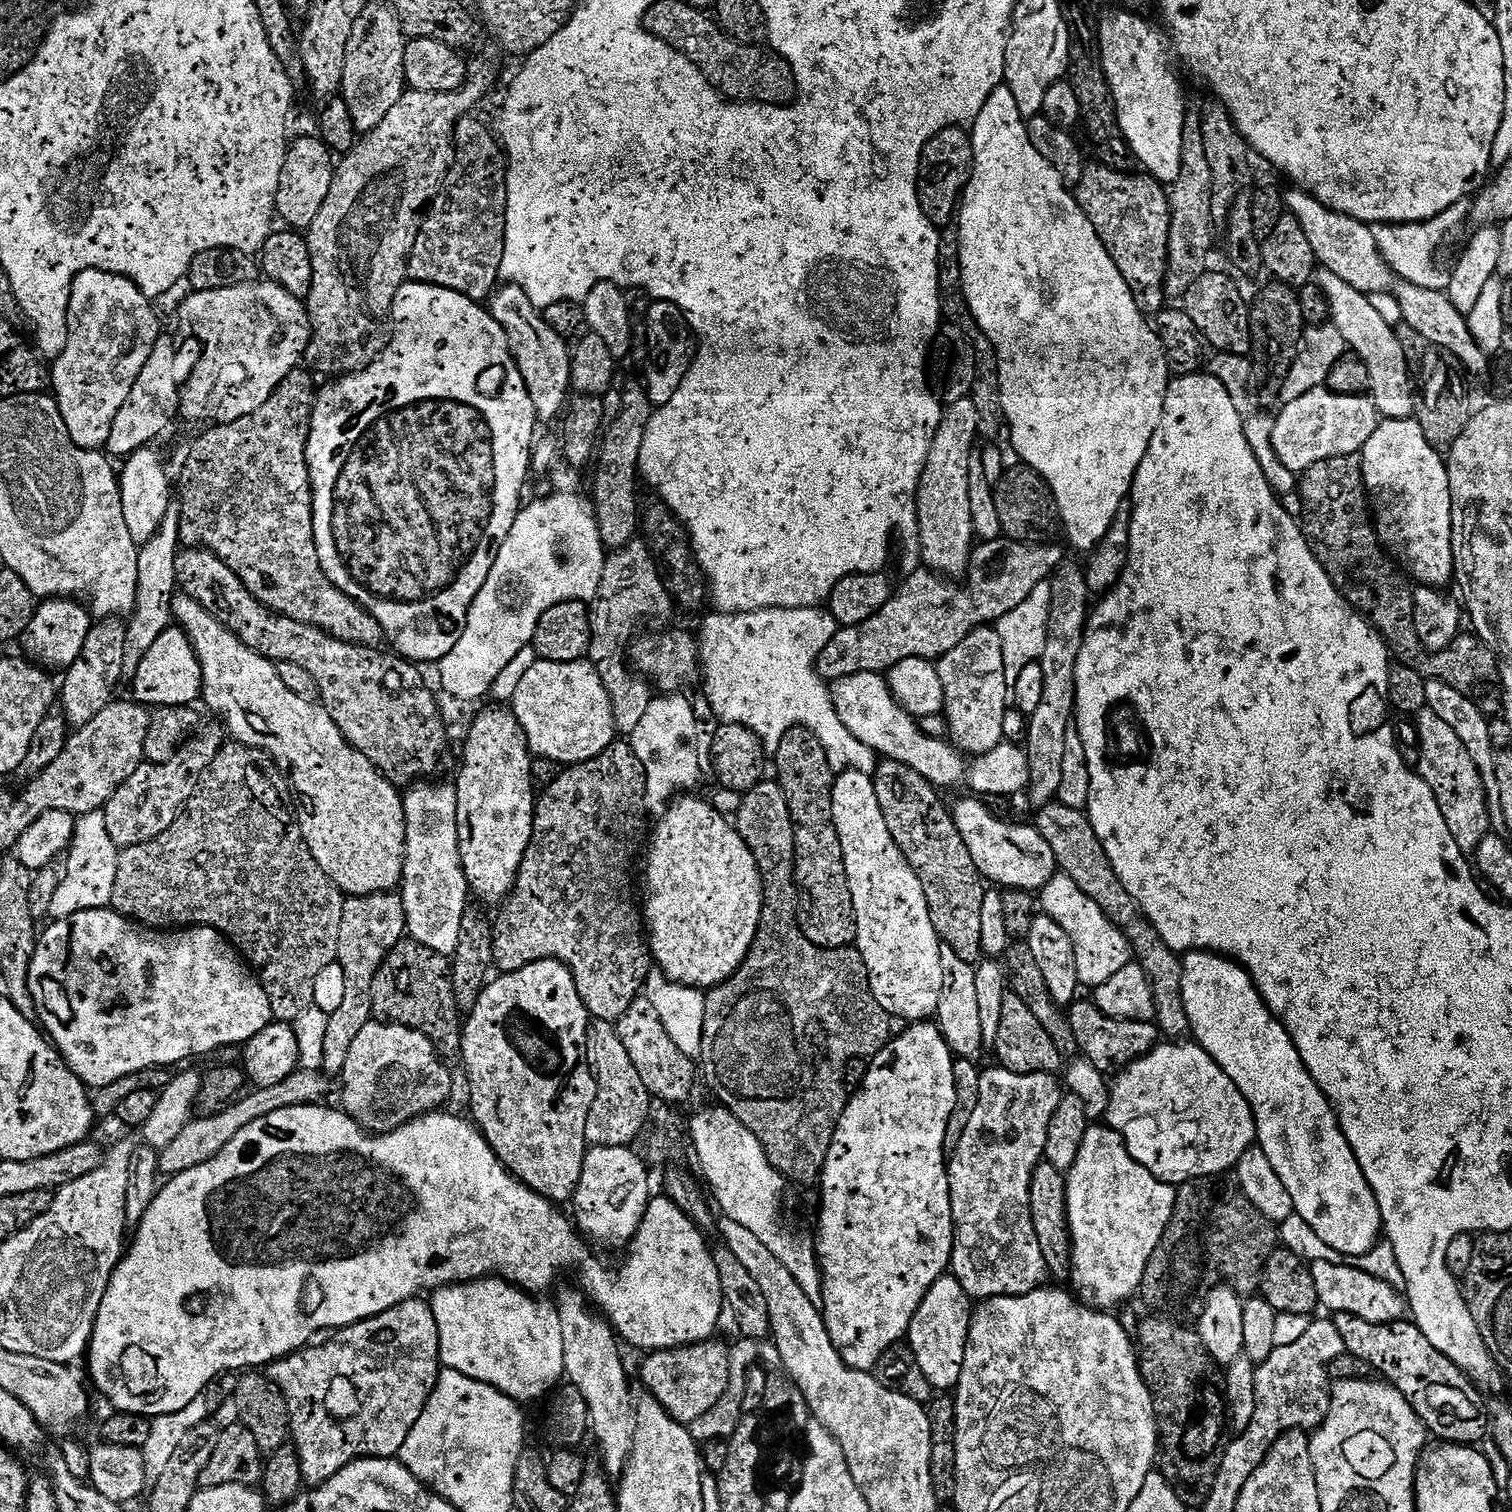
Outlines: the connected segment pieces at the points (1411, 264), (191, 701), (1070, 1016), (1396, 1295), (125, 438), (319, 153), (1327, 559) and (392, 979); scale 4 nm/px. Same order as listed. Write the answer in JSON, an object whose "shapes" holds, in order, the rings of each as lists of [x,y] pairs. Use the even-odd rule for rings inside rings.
{"shapes":[[[[1471,199],[1454,202],[1442,214],[1438,214],[1429,220],[1423,220],[1420,224],[1374,224],[1371,225],[1374,234],[1374,242],[1378,242],[1380,253],[1384,260],[1392,268],[1393,273],[1403,283],[1422,286],[1423,288],[1443,289],[1447,285],[1449,273],[1440,265],[1440,260],[1436,255],[1440,252],[1440,247],[1463,226],[1469,223],[1472,215],[1473,201]]],[[[176,626],[165,629],[142,658],[136,676],[130,680],[130,686],[133,692],[131,695],[137,704],[155,706],[157,709],[195,705],[197,703],[195,700],[201,699],[204,683],[200,663],[192,649],[192,643],[188,641],[188,635]]],[[[1077,999],[1067,1009],[1066,1015],[1067,1022],[1073,1027],[1083,1059],[1090,1061],[1103,1074],[1123,1072],[1129,1064],[1147,1055],[1162,1040],[1162,1033],[1155,1023],[1115,1020],[1102,1014],[1102,1010],[1098,1010],[1098,1006],[1091,999]]],[[[1320,1260],[1311,1265],[1317,1298],[1332,1314],[1345,1312],[1362,1318],[1371,1324],[1395,1324],[1406,1316],[1406,1300],[1403,1295],[1385,1281],[1380,1281],[1348,1262],[1335,1264],[1332,1260]]],[[[162,334],[154,342],[154,350],[142,366],[142,374],[134,382],[130,390],[130,396],[114,418],[114,424],[110,430],[110,438],[106,445],[109,457],[127,458],[136,453],[140,448],[149,447],[152,439],[168,424],[168,407],[173,407],[178,396],[178,380],[176,384],[176,348],[168,334]]],[[[304,136],[301,140],[293,139],[289,143],[282,166],[282,178],[278,182],[276,214],[292,230],[307,230],[314,218],[318,218],[318,210],[322,210],[322,202],[326,202],[326,194],[330,194],[332,185],[333,153],[329,152],[323,140],[312,136]]],[[[1355,455],[1314,462],[1314,466],[1299,477],[1299,496],[1300,508],[1304,511],[1302,527],[1310,550],[1345,602],[1379,632],[1399,663],[1410,666],[1410,670],[1418,670],[1426,682],[1437,680],[1454,686],[1454,690],[1467,696],[1476,694],[1483,684],[1497,679],[1498,657],[1475,634],[1461,634],[1453,644],[1437,652],[1430,652],[1421,645],[1414,630],[1413,585],[1404,584],[1405,573],[1393,563],[1385,545],[1376,536],[1368,492],[1364,489],[1364,475]]],[[[405,938],[382,962],[372,987],[372,1015],[377,1021],[385,1024],[401,1024],[413,1028],[429,1036],[437,1049],[445,1053],[452,1052],[462,1044],[462,1013],[456,1004],[454,986],[452,985],[452,965],[449,957],[430,950],[430,946],[422,946],[418,941]]]]}

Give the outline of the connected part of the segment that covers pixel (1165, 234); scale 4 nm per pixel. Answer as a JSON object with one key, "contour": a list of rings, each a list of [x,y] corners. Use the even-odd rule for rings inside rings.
{"contour":[[[1094,162],[1083,169],[1076,186],[1076,201],[1090,218],[1098,238],[1102,238],[1110,258],[1114,258],[1114,266],[1118,266],[1132,291],[1145,301],[1162,296],[1172,222],[1165,185],[1148,174],[1116,172],[1101,162]]]}

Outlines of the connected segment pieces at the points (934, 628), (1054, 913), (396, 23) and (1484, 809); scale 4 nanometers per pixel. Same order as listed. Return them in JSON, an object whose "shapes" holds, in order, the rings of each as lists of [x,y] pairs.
{"shapes":[[[[999,538],[997,540],[986,540],[977,543],[972,549],[972,562],[968,566],[966,581],[950,582],[949,577],[931,571],[923,566],[917,567],[916,571],[909,572],[903,578],[904,581],[898,584],[892,596],[866,622],[862,622],[853,628],[840,628],[826,648],[818,654],[816,672],[825,682],[835,682],[863,672],[887,673],[889,668],[898,666],[898,662],[906,662],[906,658],[922,658],[933,662],[940,659],[973,628],[995,625],[996,621],[1002,619],[1010,610],[1015,610],[1034,594],[1034,589],[1039,584],[1045,583],[1052,573],[1065,563],[1066,556],[1056,542],[1047,544],[1025,544],[1023,540],[1010,540]]],[[[1063,874],[1052,877],[1052,881],[1038,893],[1038,908],[1041,913],[1054,918],[1070,934],[1070,942],[1074,942],[1074,954],[1078,966],[1078,978],[1081,985],[1094,990],[1102,982],[1114,978],[1122,966],[1133,963],[1132,948],[1124,936],[1124,931],[1106,914],[1094,898],[1086,898],[1082,890],[1078,890],[1078,882]]],[[[369,2],[366,10],[362,10],[354,26],[354,34],[350,34],[350,46],[339,90],[339,95],[354,118],[357,133],[367,134],[374,131],[382,118],[390,114],[390,109],[398,103],[398,98],[404,96],[404,59],[408,41],[409,37],[405,36],[400,25],[400,17],[387,3]]],[[[1430,711],[1419,713],[1420,720],[1420,776],[1430,786],[1438,806],[1442,810],[1442,818],[1446,818],[1446,826],[1450,826],[1450,834],[1454,834],[1454,842],[1465,854],[1475,853],[1476,848],[1490,834],[1491,820],[1488,817],[1487,794],[1484,783],[1478,774],[1478,766],[1474,766],[1462,738],[1450,730],[1447,722],[1442,722],[1438,714]]]]}

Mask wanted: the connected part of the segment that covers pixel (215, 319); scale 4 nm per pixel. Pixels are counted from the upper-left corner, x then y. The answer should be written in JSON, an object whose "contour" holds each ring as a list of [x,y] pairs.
{"contour":[[[261,278],[255,284],[247,284],[246,286],[230,286],[222,290],[206,290],[208,294],[208,304],[200,304],[200,312],[204,312],[204,316],[200,316],[200,320],[183,320],[184,332],[188,332],[188,336],[200,336],[196,342],[200,354],[195,357],[194,362],[200,365],[200,368],[194,364],[190,370],[196,374],[196,380],[190,380],[192,384],[185,379],[182,386],[187,388],[188,396],[182,392],[178,396],[178,412],[181,417],[185,417],[187,412],[192,412],[192,422],[201,422],[210,420],[213,417],[220,419],[228,419],[228,421],[237,420],[246,414],[252,414],[254,410],[258,410],[258,406],[262,406],[262,402],[266,402],[266,398],[270,396],[272,391],[277,388],[283,380],[287,378],[291,372],[297,371],[301,367],[304,360],[304,351],[308,349],[308,343],[312,337],[312,318],[309,309],[306,307],[305,301],[299,296],[290,294],[282,286],[278,286],[274,281],[267,278]]]}

